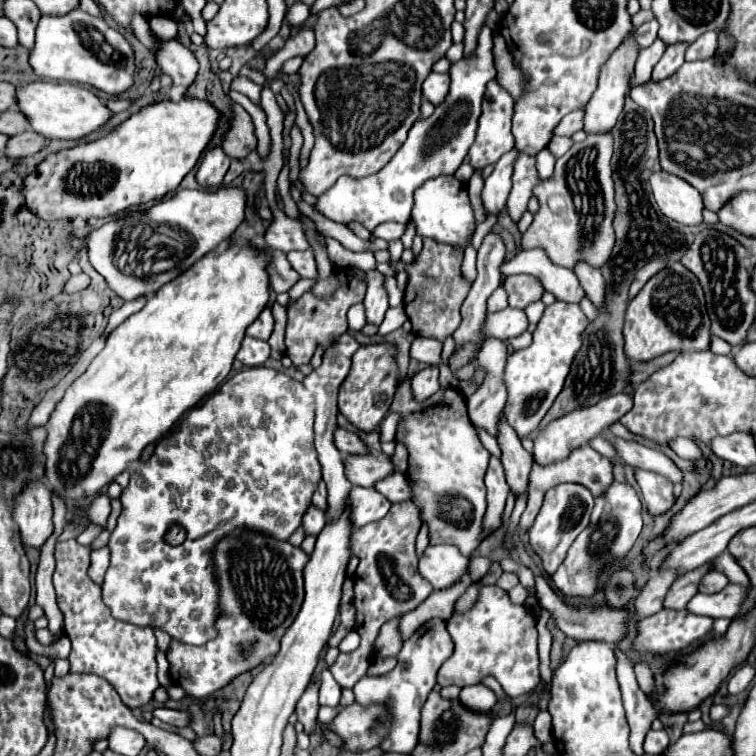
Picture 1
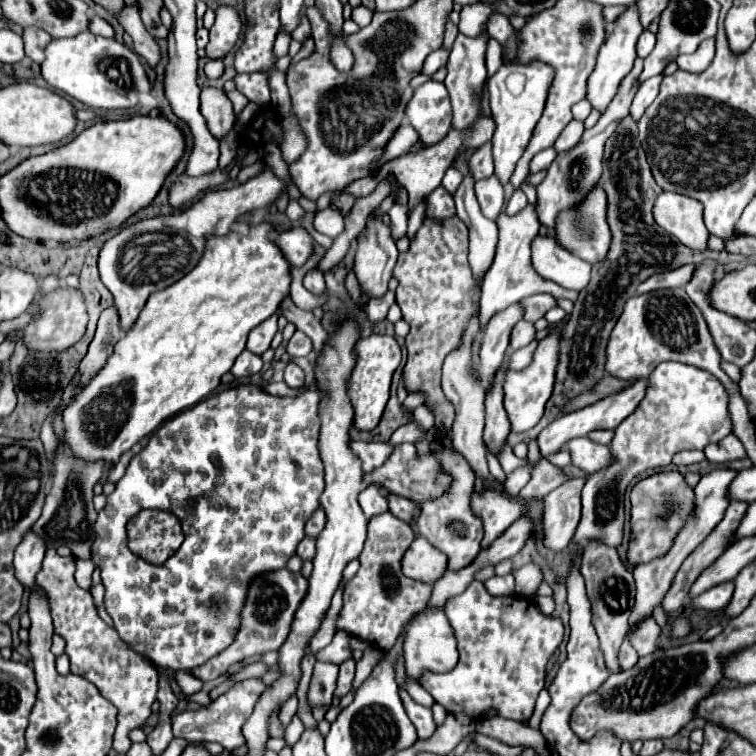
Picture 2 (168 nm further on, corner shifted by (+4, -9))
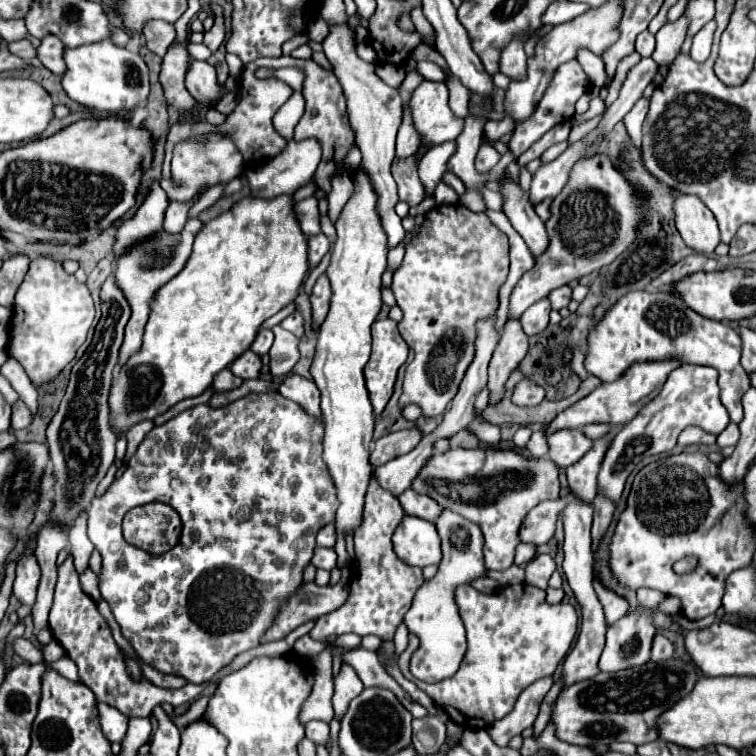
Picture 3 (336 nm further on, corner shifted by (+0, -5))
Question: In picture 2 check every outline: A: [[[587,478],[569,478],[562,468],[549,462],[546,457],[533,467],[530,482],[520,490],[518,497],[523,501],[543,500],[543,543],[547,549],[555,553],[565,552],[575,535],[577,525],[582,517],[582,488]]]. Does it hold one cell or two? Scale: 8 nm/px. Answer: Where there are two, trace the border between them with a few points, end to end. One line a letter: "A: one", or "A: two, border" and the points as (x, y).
A: two, border (570, 478), (553, 489), (543, 500)

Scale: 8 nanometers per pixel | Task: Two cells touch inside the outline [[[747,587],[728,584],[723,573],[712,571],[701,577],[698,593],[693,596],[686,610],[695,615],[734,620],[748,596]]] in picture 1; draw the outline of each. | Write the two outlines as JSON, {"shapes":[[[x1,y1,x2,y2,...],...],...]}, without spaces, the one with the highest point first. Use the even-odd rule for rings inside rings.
{"shapes":[[[711,569,701,577,698,593,715,594,718,591,722,591,727,585,727,577,723,573,712,571]],[[730,585,715,594,696,593,686,610,695,615,711,617,714,620,720,617,734,620,748,596,747,587]]]}

